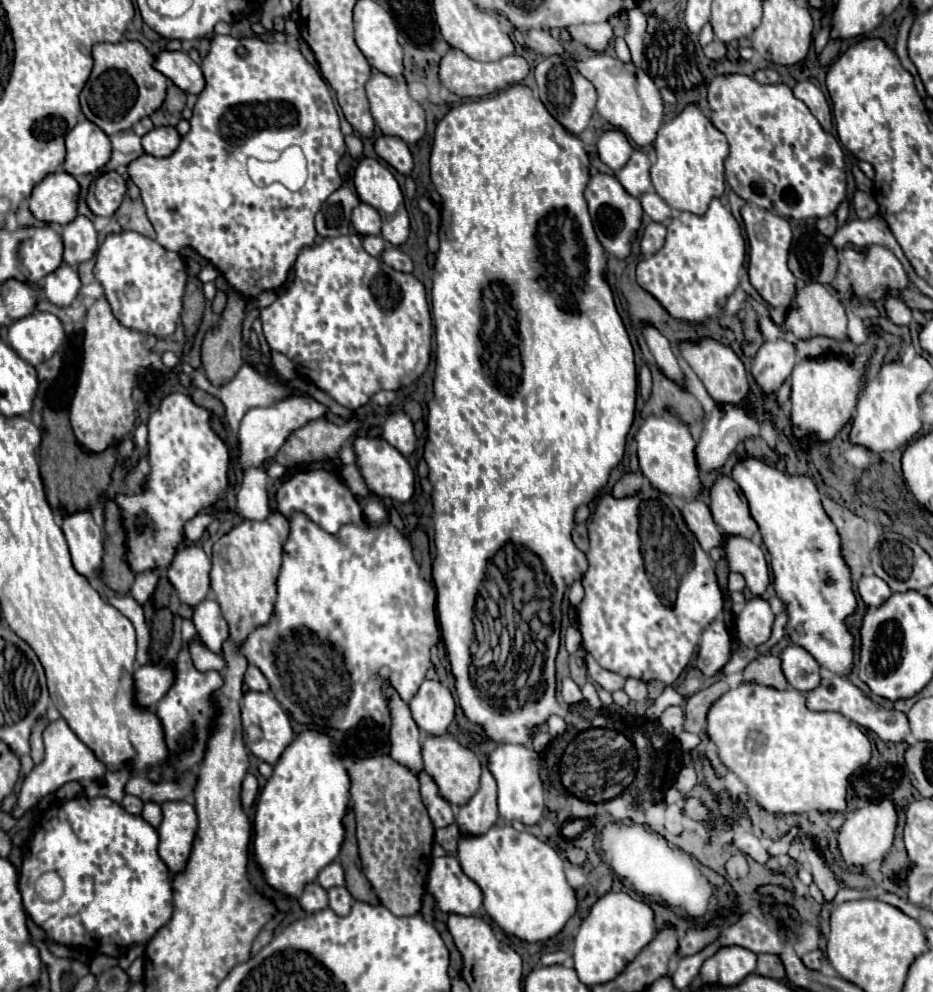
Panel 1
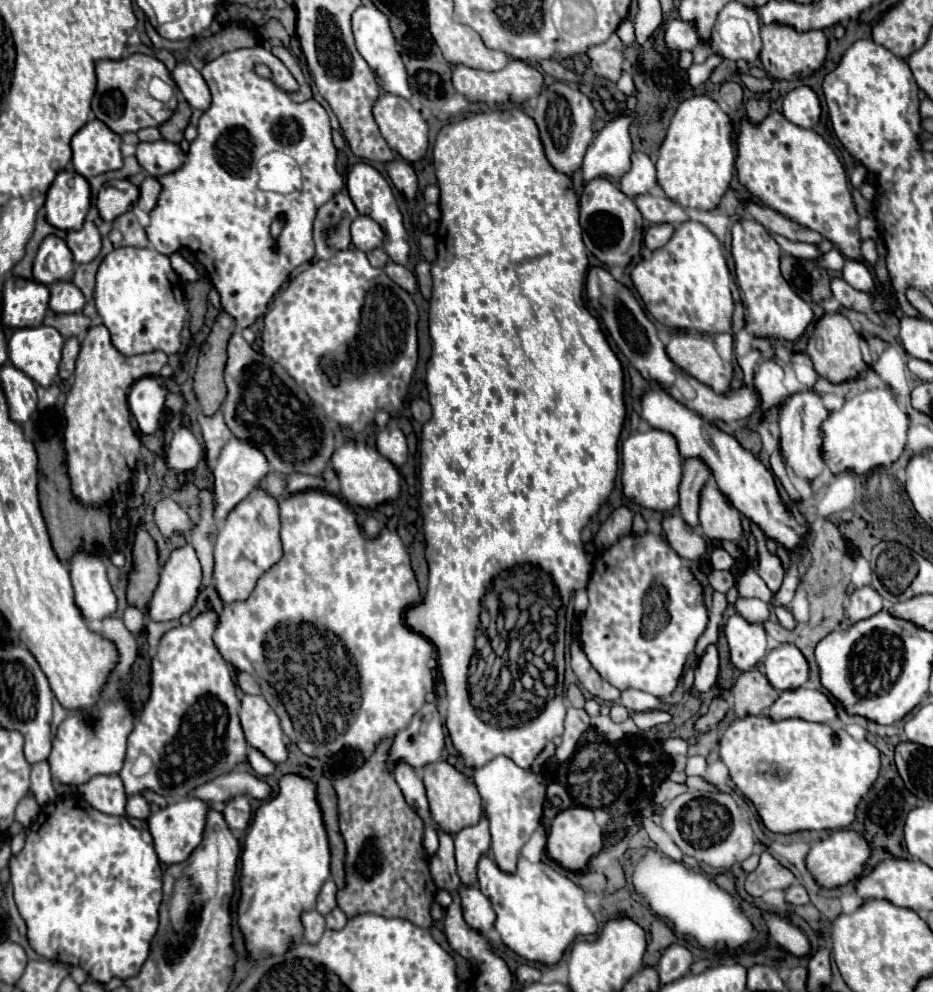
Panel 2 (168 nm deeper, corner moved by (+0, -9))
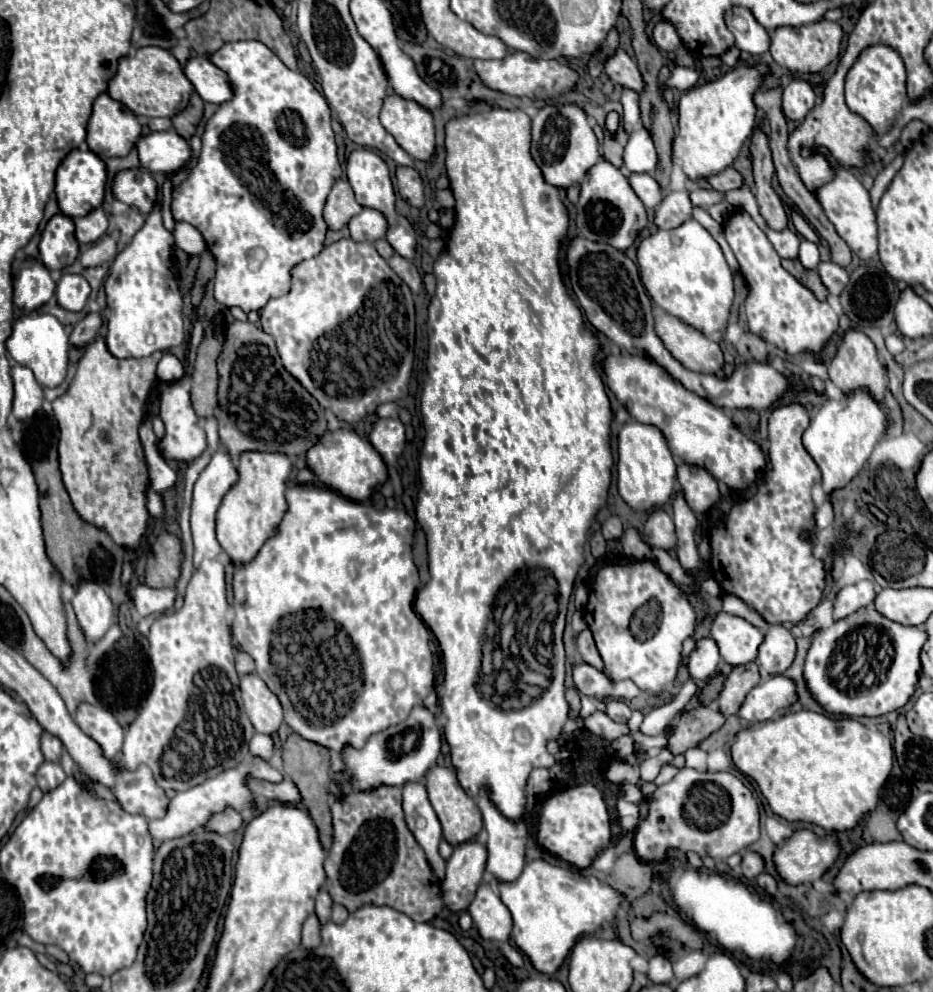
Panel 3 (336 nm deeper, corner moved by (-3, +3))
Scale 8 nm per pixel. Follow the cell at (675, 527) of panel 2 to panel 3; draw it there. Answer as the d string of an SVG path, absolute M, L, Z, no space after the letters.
M661 509L653 511L649 515L649 519L645 521L645 525L643 525L641 537L653 549L655 547L665 549L665 551L673 549L673 543L677 543L677 539L673 535L673 519L671 519L671 515L667 515Z

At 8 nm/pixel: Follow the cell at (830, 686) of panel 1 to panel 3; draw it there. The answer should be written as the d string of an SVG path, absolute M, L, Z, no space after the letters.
M783 675L753 687L741 703L737 717L745 723L761 723L775 717L783 707L795 703L795 683Z

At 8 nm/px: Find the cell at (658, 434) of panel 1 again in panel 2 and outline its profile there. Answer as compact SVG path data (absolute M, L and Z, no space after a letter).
M658 429L634 433L622 443L622 485L626 497L654 511L678 507L678 485L682 479L682 455L674 435Z

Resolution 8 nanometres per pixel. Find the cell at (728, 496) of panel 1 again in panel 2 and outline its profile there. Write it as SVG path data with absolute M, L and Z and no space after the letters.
M714 479L706 481L700 495L700 525L708 539L740 541L744 537L740 511L726 499Z

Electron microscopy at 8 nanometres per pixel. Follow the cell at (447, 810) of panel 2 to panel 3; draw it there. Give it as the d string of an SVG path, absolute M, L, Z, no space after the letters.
M435 765L429 771L429 775L425 777L425 787L427 787L427 793L429 793L429 801L431 801L437 817L439 817L439 823L443 827L443 837L451 847L459 847L459 845L475 839L481 833L483 821L481 821L481 813L475 805L475 799L465 795L463 787L457 783L457 777L455 777L453 769Z

